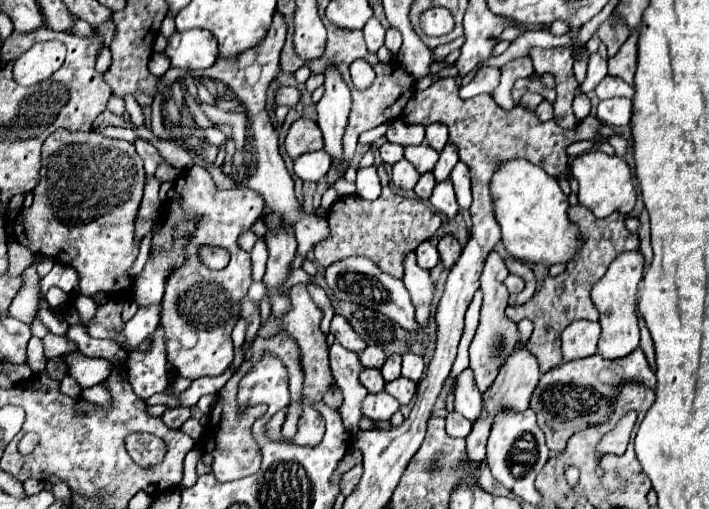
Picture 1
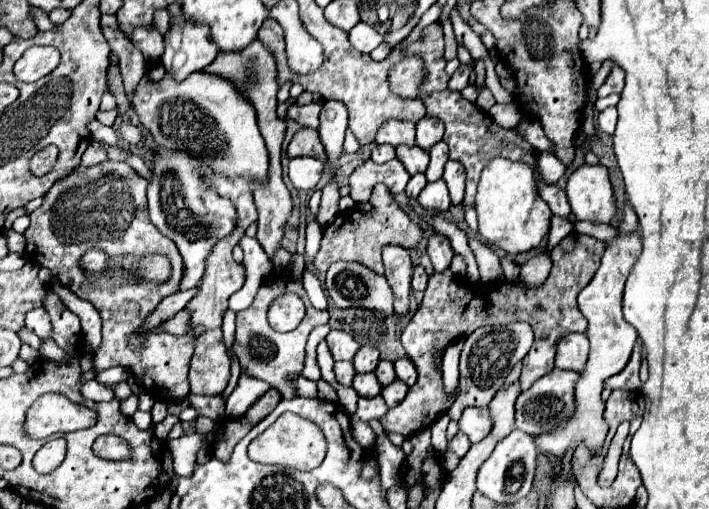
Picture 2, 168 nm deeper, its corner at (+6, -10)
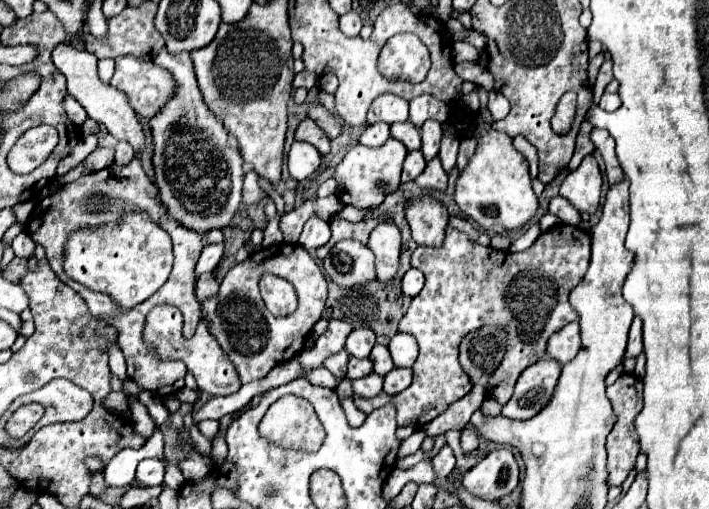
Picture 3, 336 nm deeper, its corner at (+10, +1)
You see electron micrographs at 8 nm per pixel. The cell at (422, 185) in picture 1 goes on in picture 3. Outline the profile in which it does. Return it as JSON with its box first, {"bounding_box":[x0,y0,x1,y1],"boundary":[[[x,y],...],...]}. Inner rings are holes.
{"bounding_box":[402,152,426,182],"boundary":[[[408,152],[404,170],[402,170],[402,182],[416,180],[416,176],[420,176],[424,172],[424,168],[426,168],[426,162],[424,162],[422,152]]]}

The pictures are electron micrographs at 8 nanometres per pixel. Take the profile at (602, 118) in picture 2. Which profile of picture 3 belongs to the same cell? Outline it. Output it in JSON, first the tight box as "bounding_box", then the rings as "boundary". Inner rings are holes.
{"bounding_box":[600,92,620,112],"boundary":[[[604,92],[604,96],[600,98],[600,108],[606,110],[606,112],[614,112],[618,106],[620,106],[618,94],[608,94],[608,92]]]}

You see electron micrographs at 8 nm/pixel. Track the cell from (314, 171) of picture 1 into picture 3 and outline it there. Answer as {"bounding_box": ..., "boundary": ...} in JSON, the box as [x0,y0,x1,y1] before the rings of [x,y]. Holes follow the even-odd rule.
{"bounding_box":[288,142,320,180],"boundary":[[[294,142],[288,152],[288,170],[294,180],[310,178],[320,166],[320,154],[312,144]]]}

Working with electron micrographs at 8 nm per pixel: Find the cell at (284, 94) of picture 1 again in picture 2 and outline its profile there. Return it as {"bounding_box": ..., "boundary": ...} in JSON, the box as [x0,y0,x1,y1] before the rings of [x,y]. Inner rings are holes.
{"bounding_box":[288,101,322,129],"boundary":[[[322,101],[320,103],[310,103],[310,105],[304,105],[304,107],[300,107],[300,105],[292,105],[290,109],[288,109],[288,117],[290,119],[294,119],[294,121],[298,121],[302,127],[312,127],[312,129],[318,129],[318,125],[320,125],[320,109],[322,109]]]}

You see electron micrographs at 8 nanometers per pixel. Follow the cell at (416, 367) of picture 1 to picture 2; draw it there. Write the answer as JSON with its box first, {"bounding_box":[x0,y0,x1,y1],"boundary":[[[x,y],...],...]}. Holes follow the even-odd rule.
{"bounding_box":[394,357,418,387],"boundary":[[[404,357],[404,359],[396,359],[396,361],[394,361],[394,367],[396,367],[396,375],[398,375],[398,379],[404,381],[408,387],[412,387],[412,385],[416,383],[416,379],[418,379],[418,371],[416,371],[414,363],[412,363],[408,357]]]}

